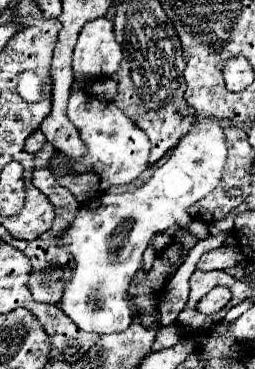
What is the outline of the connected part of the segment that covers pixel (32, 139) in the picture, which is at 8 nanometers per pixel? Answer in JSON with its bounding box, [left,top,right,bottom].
[26,131,46,153]

